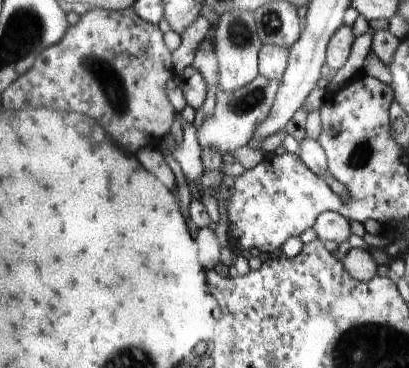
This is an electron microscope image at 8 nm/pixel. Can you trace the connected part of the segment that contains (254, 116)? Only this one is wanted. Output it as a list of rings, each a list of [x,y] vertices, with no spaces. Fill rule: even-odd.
[[[259,76],[253,80],[249,86],[239,88],[235,92],[227,90],[217,90],[217,100],[215,100],[215,112],[203,120],[203,126],[199,128],[199,142],[203,150],[219,150],[221,154],[235,154],[245,146],[251,146],[251,138],[255,138],[257,128],[269,118],[277,94],[279,94],[281,82],[279,80],[269,80],[267,76]]]

